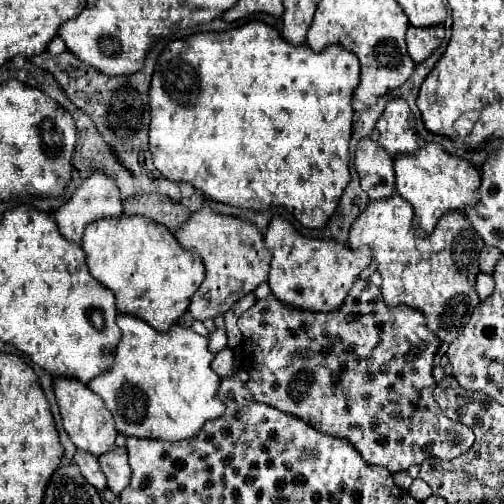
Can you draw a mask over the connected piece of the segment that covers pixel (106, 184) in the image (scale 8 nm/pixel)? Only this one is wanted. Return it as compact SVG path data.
M98 172L82 182L82 186L76 190L76 194L56 212L54 218L56 218L56 224L62 232L62 236L70 242L80 244L82 236L84 236L84 228L88 224L102 220L102 218L118 218L120 214L122 214L122 200L120 200L120 192L118 192L114 180L108 178L106 174Z

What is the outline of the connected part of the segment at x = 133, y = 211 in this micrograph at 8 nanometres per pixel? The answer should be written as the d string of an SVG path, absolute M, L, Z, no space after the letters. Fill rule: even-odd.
M144 194L126 200L124 214L144 216L152 222L166 226L172 234L176 232L176 228L180 228L180 224L184 224L184 220L188 220L188 216L192 216L192 212L186 206L180 206L178 202L170 202L164 196L144 196Z

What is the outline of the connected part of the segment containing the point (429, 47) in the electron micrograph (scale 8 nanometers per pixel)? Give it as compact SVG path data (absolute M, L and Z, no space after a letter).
M432 26L432 28L408 28L406 34L406 44L412 60L416 64L424 62L444 40L444 28L442 26Z

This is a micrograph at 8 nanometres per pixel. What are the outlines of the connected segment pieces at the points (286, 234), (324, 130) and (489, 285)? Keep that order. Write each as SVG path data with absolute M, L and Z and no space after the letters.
M274 216L266 230L266 246L272 252L272 268L268 284L272 294L292 308L304 308L310 312L334 312L348 296L356 278L370 266L372 254L368 248L350 250L334 240L306 238L280 216Z
M250 22L234 30L226 32L200 32L192 34L182 40L174 40L166 46L166 50L160 54L156 72L150 86L150 106L152 106L152 120L150 120L150 152L154 158L154 166L162 172L164 178L172 182L188 182L196 190L200 190L206 198L238 206L238 208L250 208L250 210L266 210L270 206L282 206L288 212L296 216L296 220L306 228L324 228L332 214L336 212L336 206L342 198L344 188L350 182L350 136L352 136L352 94L360 82L360 64L356 56L342 46L328 46L322 52L314 52L306 46L290 46L276 28L264 24L264 22Z
M478 274L476 292L478 292L480 300L486 300L494 292L494 278L490 274Z

